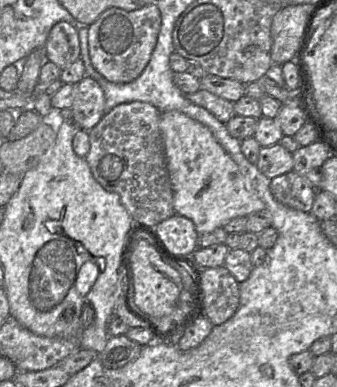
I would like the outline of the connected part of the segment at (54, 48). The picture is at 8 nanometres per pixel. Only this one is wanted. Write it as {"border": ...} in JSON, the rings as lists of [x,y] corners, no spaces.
{"border":[[[65,21],[56,23],[49,31],[44,51],[45,60],[66,69],[80,57],[78,29]]]}

